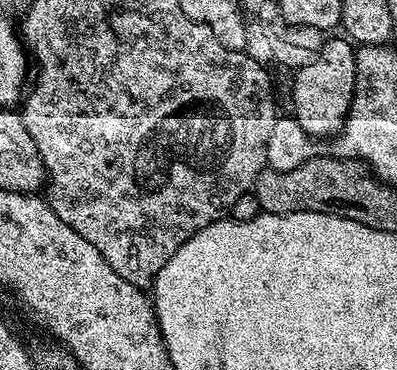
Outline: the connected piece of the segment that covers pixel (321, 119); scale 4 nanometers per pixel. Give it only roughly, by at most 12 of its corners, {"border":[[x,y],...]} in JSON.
{"border":[[329,37],[295,71],[292,114],[312,137],[339,133],[356,50]]}

